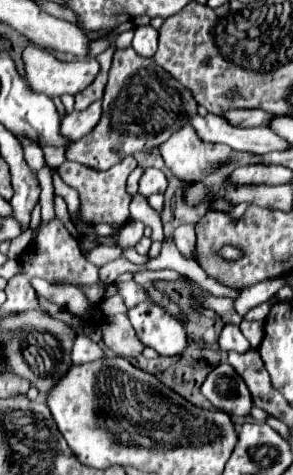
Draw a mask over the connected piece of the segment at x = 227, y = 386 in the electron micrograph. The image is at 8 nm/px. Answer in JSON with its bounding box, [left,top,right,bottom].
[201,363,253,417]

